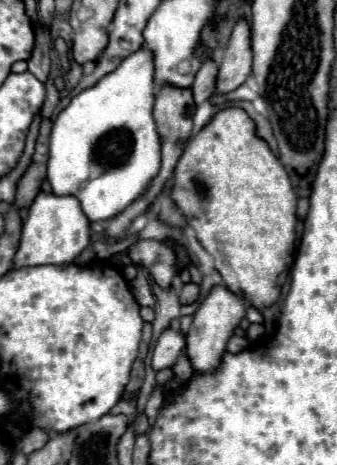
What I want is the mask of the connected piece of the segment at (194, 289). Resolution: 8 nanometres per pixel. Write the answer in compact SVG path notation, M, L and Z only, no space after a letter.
M190 282L190 284L184 284L182 292L180 292L180 304L194 304L200 296L200 286Z

